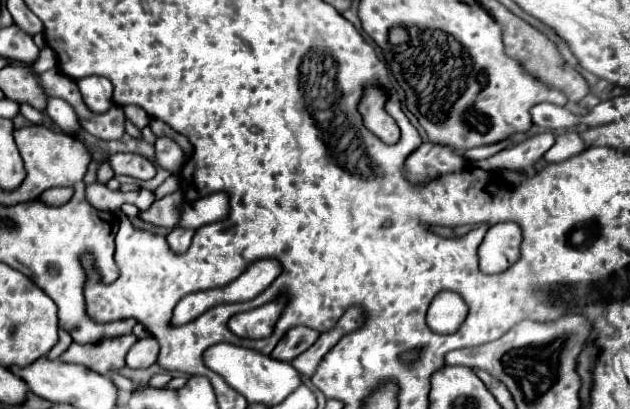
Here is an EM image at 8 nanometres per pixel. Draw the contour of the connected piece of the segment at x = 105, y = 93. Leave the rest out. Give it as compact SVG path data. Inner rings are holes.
M85 77L85 79L79 79L77 85L81 93L91 93L91 99L87 99L87 107L91 107L91 111L103 113L109 109L109 105L113 105L113 99L111 99L113 85L109 79Z

